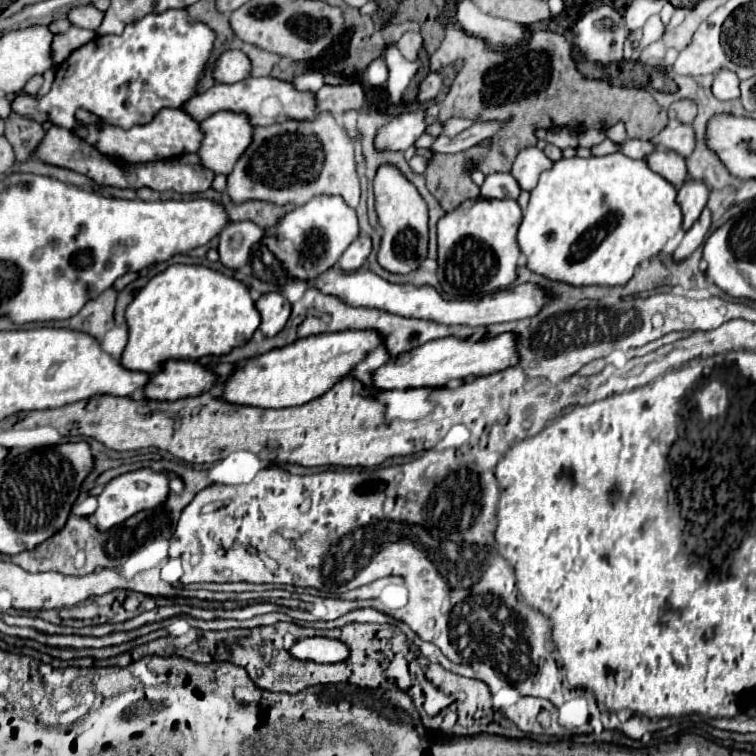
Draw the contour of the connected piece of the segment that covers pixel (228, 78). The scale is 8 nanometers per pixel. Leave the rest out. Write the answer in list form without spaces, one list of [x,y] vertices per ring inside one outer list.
[[[224,51],[214,63],[212,77],[216,83],[236,83],[250,75],[250,59],[242,51]]]

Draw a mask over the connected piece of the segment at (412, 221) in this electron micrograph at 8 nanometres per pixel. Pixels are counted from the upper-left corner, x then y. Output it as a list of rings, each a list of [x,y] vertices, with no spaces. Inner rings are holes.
[[[382,165],[374,179],[376,215],[382,227],[382,239],[378,247],[378,263],[390,273],[410,273],[420,267],[420,261],[428,255],[428,205],[416,191],[416,187],[402,177],[392,165]]]

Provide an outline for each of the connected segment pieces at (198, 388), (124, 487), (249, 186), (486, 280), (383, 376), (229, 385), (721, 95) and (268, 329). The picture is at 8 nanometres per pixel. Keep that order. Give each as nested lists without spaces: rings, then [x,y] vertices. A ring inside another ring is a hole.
[[[170,359],[150,377],[150,383],[144,387],[144,395],[154,401],[176,401],[210,391],[216,383],[216,375],[204,365],[184,359]]]
[[[138,469],[138,471],[130,471],[124,475],[114,477],[104,491],[96,497],[98,499],[98,509],[94,511],[94,521],[98,531],[106,531],[122,521],[126,521],[128,517],[136,515],[138,511],[144,509],[154,509],[156,505],[164,503],[168,497],[168,477],[164,473],[156,473],[152,469]]]
[[[318,113],[312,121],[286,119],[268,127],[254,127],[250,147],[240,155],[234,171],[228,175],[228,189],[232,203],[244,203],[250,199],[262,199],[274,205],[304,205],[316,195],[340,195],[346,205],[358,207],[360,201],[360,181],[354,163],[354,145],[346,135],[344,127],[330,113]]]
[[[478,197],[446,213],[438,221],[438,281],[442,289],[452,297],[470,299],[514,283],[520,257],[516,243],[520,221],[522,209],[514,199]]]
[[[502,333],[492,339],[470,341],[470,339],[456,339],[444,337],[436,341],[428,341],[408,353],[400,353],[392,361],[386,361],[382,367],[372,371],[370,381],[374,389],[390,391],[390,389],[418,389],[418,387],[442,387],[450,379],[464,379],[464,377],[480,377],[502,371],[510,365],[518,363],[516,353],[516,335]]]
[[[340,331],[298,339],[298,343],[272,349],[248,359],[246,365],[238,365],[224,381],[222,399],[234,405],[264,409],[282,409],[308,403],[310,399],[326,393],[340,377],[350,375],[352,367],[378,345],[382,345],[382,337],[376,331]]]
[[[722,69],[712,83],[712,93],[716,99],[728,101],[728,99],[738,99],[740,97],[740,79],[732,71]]]
[[[272,291],[272,293],[262,295],[256,301],[256,307],[262,315],[260,331],[266,337],[274,337],[276,333],[280,333],[290,317],[290,311],[292,311],[292,305],[288,303],[288,299],[284,299],[284,295],[280,291]]]

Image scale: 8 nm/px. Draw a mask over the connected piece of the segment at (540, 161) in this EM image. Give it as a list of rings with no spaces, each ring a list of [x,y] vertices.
[[[528,147],[526,151],[520,151],[516,155],[516,161],[514,161],[510,173],[518,181],[520,189],[532,191],[538,183],[540,173],[550,167],[552,167],[552,161],[544,155],[544,151],[540,151],[538,147]]]

